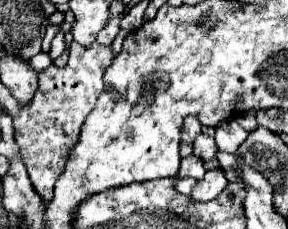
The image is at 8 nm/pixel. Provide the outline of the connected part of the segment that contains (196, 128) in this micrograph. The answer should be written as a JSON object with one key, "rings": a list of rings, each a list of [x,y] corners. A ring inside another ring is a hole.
{"rings":[[[190,115],[184,119],[184,135],[182,135],[182,147],[180,147],[180,155],[182,157],[190,157],[192,155],[192,143],[194,139],[202,133],[202,123],[198,121],[196,115]]]}

